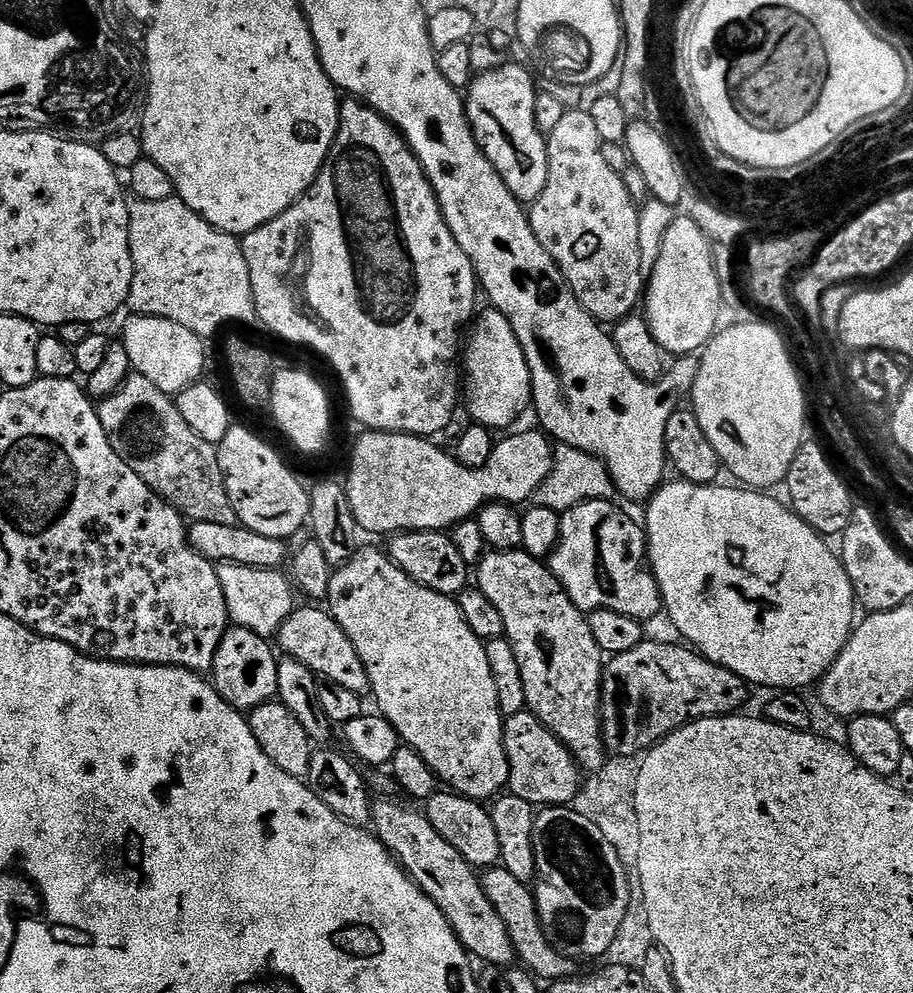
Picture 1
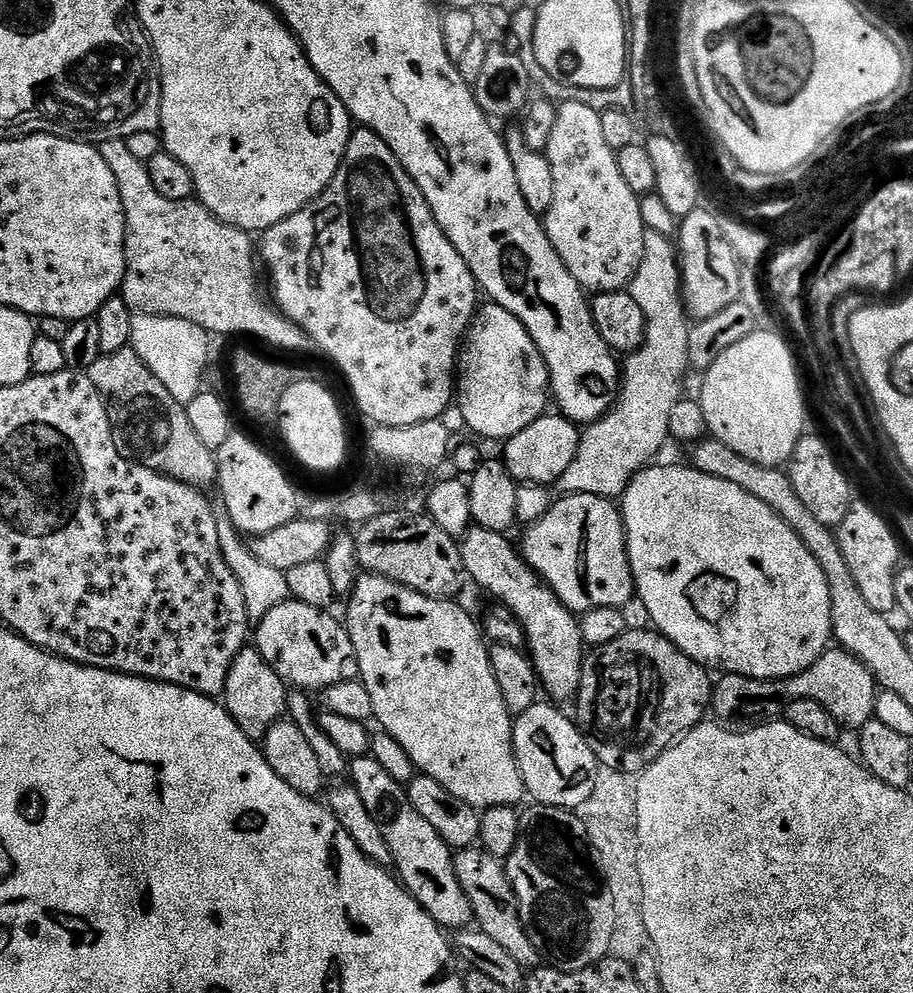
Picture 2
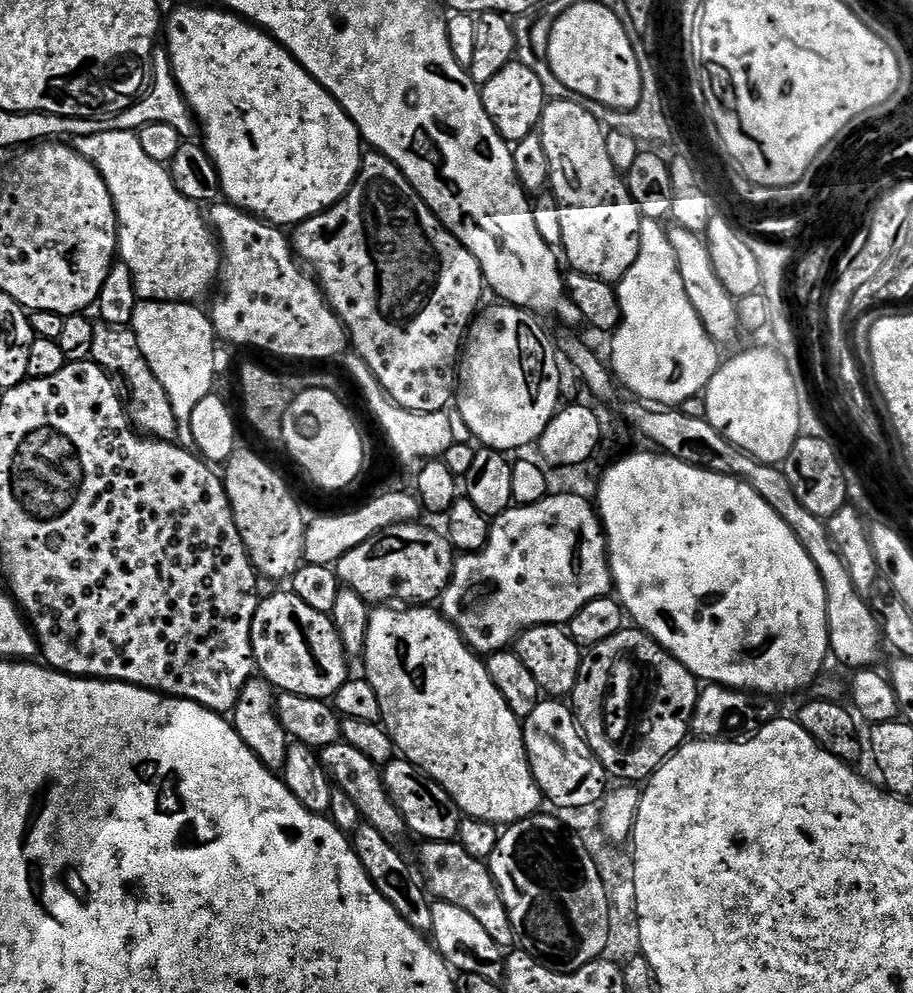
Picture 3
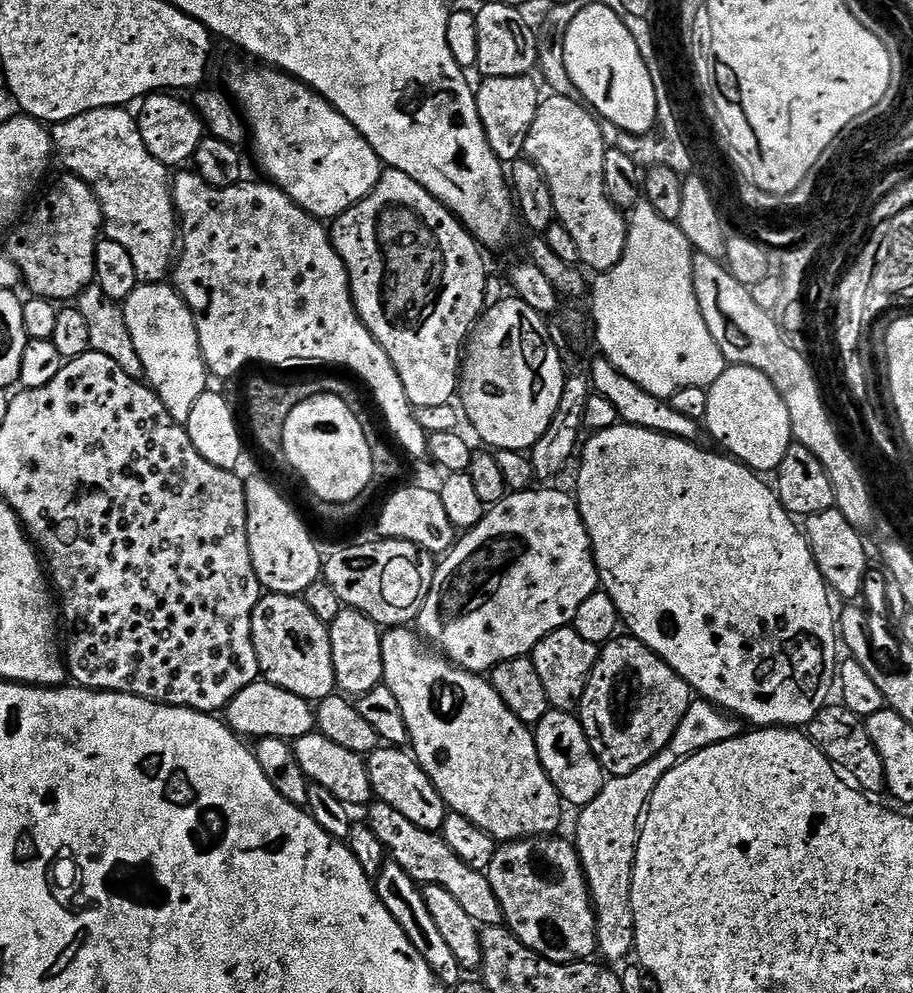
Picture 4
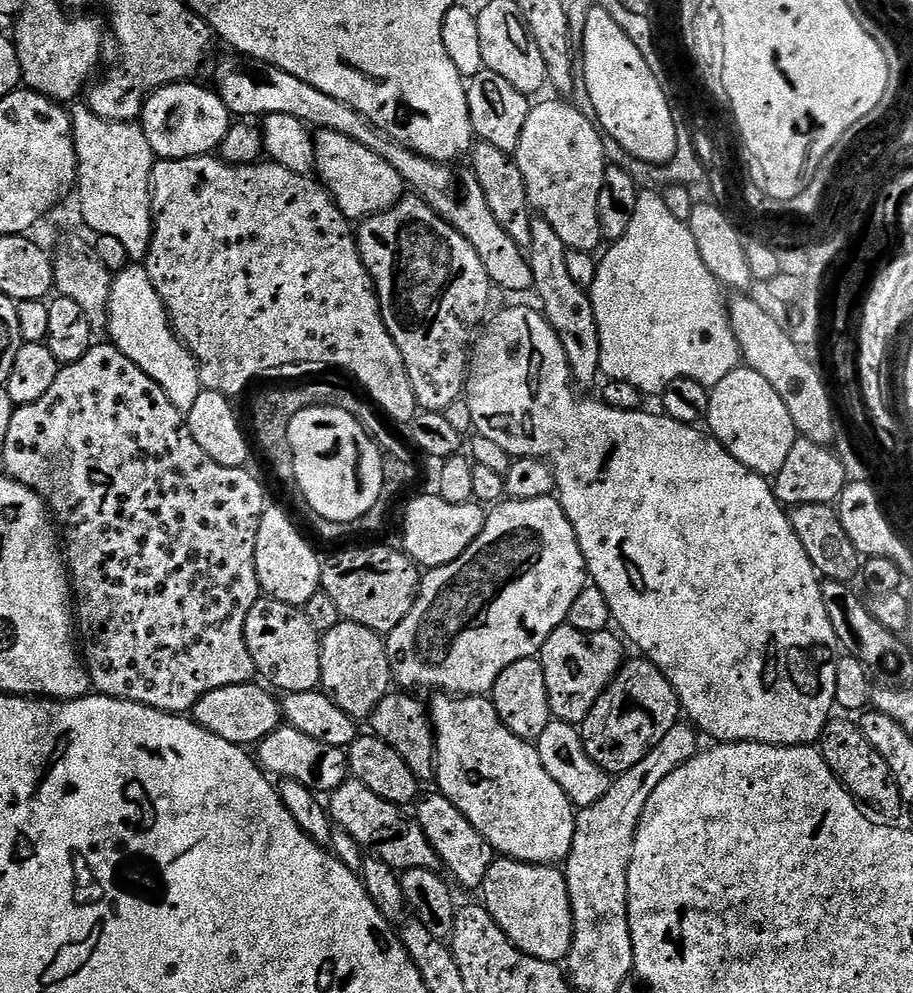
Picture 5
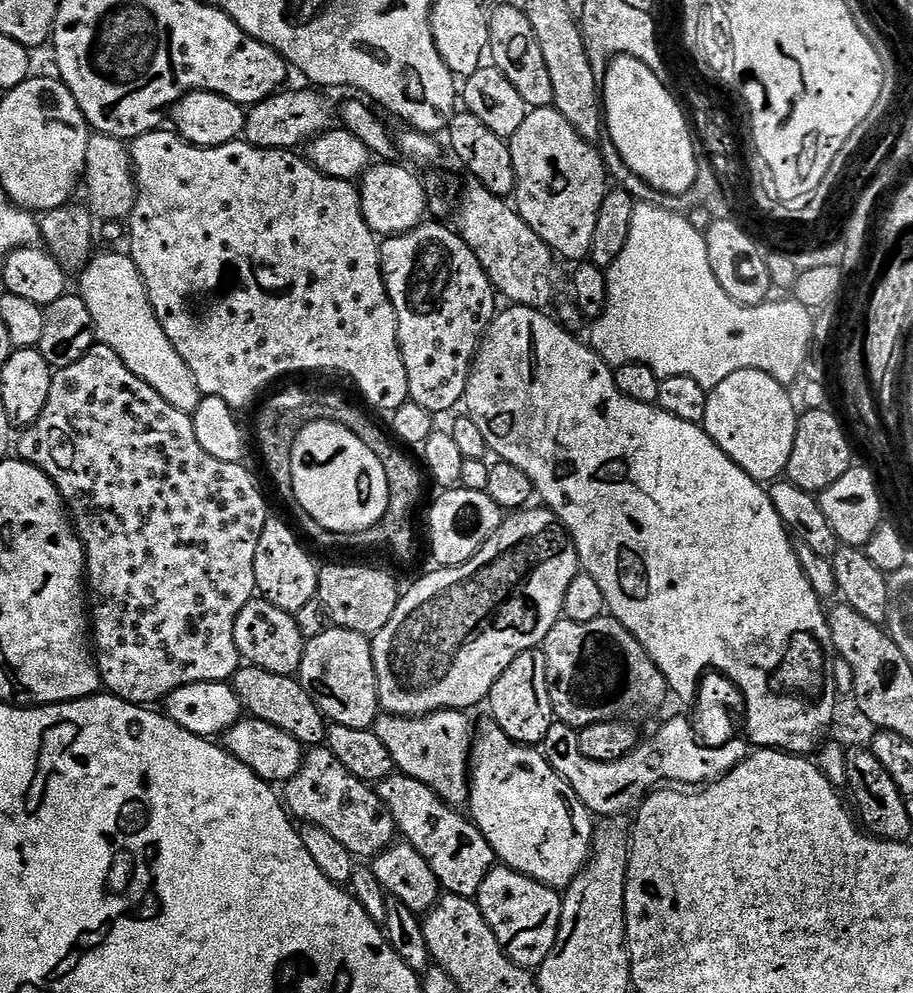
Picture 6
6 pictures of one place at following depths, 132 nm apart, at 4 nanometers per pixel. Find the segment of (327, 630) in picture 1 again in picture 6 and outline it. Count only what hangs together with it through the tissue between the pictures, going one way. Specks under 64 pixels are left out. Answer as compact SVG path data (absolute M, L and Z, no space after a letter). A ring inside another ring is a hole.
M254 598L242 606L242 614L238 614L238 622L234 624L234 642L241 657L253 668L270 670L270 674L283 676L296 676L300 671L306 643L302 630L298 630L293 613L274 606L269 600Z

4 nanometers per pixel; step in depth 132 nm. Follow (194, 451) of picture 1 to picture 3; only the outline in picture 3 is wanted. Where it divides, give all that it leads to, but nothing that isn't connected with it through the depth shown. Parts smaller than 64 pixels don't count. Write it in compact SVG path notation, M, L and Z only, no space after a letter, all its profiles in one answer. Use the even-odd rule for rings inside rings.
M97 323L90 358L95 364L101 364L109 376L122 385L126 393L128 418L137 432L157 440L172 442L177 439L178 425L174 418L174 406L170 406L170 398L166 390L162 390L162 382L154 378L154 370L150 370L150 362L146 362L142 346L138 346L138 338L133 334L131 327Z

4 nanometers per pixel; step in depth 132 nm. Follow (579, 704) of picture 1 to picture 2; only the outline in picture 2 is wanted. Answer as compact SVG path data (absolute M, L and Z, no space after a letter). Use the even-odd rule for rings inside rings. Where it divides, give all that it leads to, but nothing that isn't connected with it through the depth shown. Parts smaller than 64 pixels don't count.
M472 526L459 541L462 562L467 579L484 592L497 596L499 603L509 608L524 627L530 659L540 679L540 687L549 692L551 699L571 701L580 691L582 666L586 645L577 613L567 608L541 580L538 573L522 559L521 553L512 549L509 537L503 532Z

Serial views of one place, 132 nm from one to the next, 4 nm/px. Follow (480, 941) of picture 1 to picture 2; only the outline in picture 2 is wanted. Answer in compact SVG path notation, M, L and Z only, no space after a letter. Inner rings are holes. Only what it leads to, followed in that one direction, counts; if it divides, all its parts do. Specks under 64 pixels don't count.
M371 754L357 756L351 761L350 783L358 790L370 818L378 822L378 830L382 830L382 838L386 838L386 846L390 850L391 867L404 888L441 928L467 929L473 923L472 907L454 870L453 849L448 847L434 826L414 810L408 801L405 785L394 782L394 778L390 778L387 770Z

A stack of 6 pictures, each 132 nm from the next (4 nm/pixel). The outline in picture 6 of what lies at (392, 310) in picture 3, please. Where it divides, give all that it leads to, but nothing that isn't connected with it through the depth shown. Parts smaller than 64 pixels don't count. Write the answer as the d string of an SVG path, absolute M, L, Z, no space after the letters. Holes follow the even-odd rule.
M425 222L409 232L387 237L380 245L384 285L396 311L400 353L408 379L408 398L411 403L433 414L448 412L463 401L476 350L498 315L498 293L492 287L486 270L482 270L474 250L466 246L459 231L452 229L451 232L444 227L448 226L440 222Z

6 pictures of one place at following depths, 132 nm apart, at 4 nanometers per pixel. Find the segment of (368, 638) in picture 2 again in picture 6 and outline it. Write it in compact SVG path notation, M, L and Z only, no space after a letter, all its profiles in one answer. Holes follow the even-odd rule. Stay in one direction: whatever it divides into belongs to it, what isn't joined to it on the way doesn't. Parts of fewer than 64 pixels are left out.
M485 720L472 744L470 819L490 842L503 867L513 868L548 888L566 890L592 855L593 814L553 770L543 751L514 743L495 720Z

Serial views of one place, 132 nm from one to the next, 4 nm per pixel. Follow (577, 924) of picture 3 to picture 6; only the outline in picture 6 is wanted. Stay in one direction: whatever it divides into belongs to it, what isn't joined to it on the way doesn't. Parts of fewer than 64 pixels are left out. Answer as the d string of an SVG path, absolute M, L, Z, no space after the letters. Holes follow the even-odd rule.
M497 866L486 874L486 882L474 897L480 905L482 914L498 938L498 946L520 968L539 969L542 962L554 950L558 938L558 926L562 918L564 901L561 893L554 888L539 884L534 878L515 872L513 868Z

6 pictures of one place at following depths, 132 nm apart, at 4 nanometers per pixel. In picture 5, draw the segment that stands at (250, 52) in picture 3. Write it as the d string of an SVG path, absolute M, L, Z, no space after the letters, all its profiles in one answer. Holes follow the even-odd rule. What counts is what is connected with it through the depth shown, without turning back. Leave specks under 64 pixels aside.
M320 130L315 133L314 139L316 141L315 171L320 172L319 179L349 221L363 222L370 216L379 216L380 213L390 210L399 200L404 199L406 185L398 170L394 170L390 162L374 154L374 150L366 150L366 146L337 132Z

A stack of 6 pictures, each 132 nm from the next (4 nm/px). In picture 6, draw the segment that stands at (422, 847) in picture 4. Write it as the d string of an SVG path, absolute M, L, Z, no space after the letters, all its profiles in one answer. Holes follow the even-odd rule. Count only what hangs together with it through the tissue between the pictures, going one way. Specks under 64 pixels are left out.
M312 746L305 751L304 764L300 768L300 773L283 785L282 800L289 813L297 821L313 824L326 830L326 834L338 838L338 842L342 842L342 846L346 846L346 850L356 858L379 856L394 844L398 836L394 818L390 814L386 802L382 802L379 791L367 780L359 780L357 776L350 774L350 770L346 770L346 766L342 766L342 762L338 762L338 758L334 758L334 754L327 746Z

